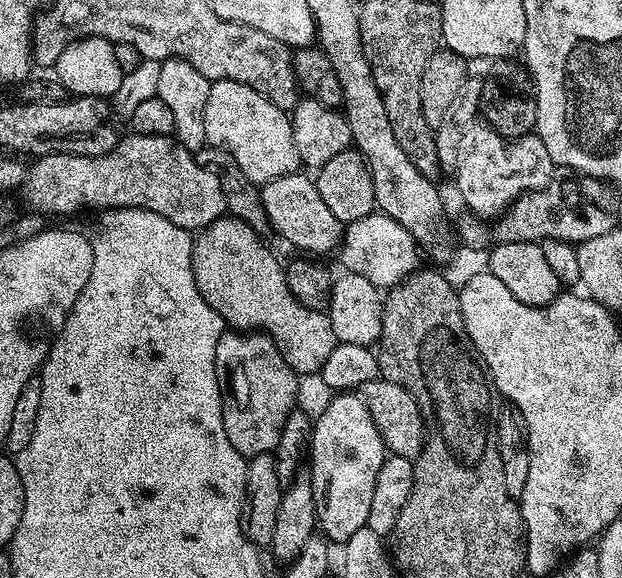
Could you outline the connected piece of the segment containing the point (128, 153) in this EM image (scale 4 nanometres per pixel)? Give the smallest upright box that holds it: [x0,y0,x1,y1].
[21,135,228,231]

